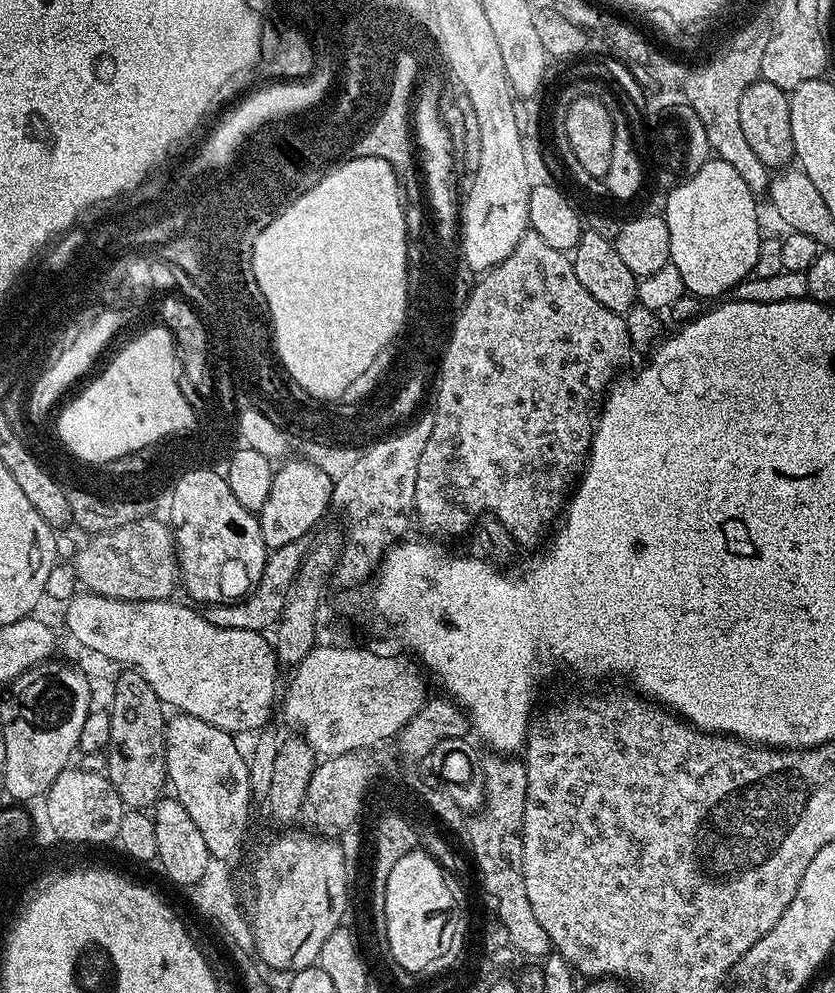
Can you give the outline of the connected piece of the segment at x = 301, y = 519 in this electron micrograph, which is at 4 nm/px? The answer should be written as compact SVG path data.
M292 461L281 463L273 471L266 506L258 513L265 548L271 550L303 541L303 536L327 514L331 504L331 480L324 470L316 471L314 466Z

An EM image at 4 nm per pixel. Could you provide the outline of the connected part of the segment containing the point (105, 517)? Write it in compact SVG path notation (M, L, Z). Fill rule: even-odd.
M84 496L84 532L92 534L100 530L113 530L86 541L76 552L76 579L87 591L115 600L163 600L178 588L180 566L176 562L172 529L163 525L159 518L148 518L152 515L148 504L100 504L100 500L92 500L92 496Z

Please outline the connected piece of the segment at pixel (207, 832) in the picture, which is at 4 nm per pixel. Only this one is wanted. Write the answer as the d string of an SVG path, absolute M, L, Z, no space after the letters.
M177 713L173 717L164 728L167 781L176 790L175 799L186 807L201 831L209 855L232 862L244 838L254 796L249 761L247 764L231 733L192 715Z

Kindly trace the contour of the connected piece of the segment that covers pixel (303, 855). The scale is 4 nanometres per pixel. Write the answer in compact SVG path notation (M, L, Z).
M288 830L284 834L257 858L252 868L252 888L256 893L252 896L250 925L259 962L278 970L301 972L319 961L326 938L339 926L337 917L344 908L344 864L332 844L312 840L310 832Z

